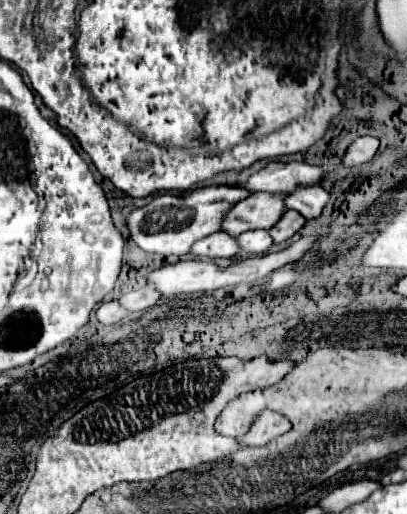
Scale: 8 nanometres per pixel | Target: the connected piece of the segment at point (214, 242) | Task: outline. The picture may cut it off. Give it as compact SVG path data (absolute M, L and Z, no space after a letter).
M217 232L213 236L207 236L199 242L195 242L191 248L191 254L201 256L201 258L203 256L207 256L207 258L219 258L219 256L231 258L231 256L239 254L239 244L237 244L237 238L233 238L231 234Z

